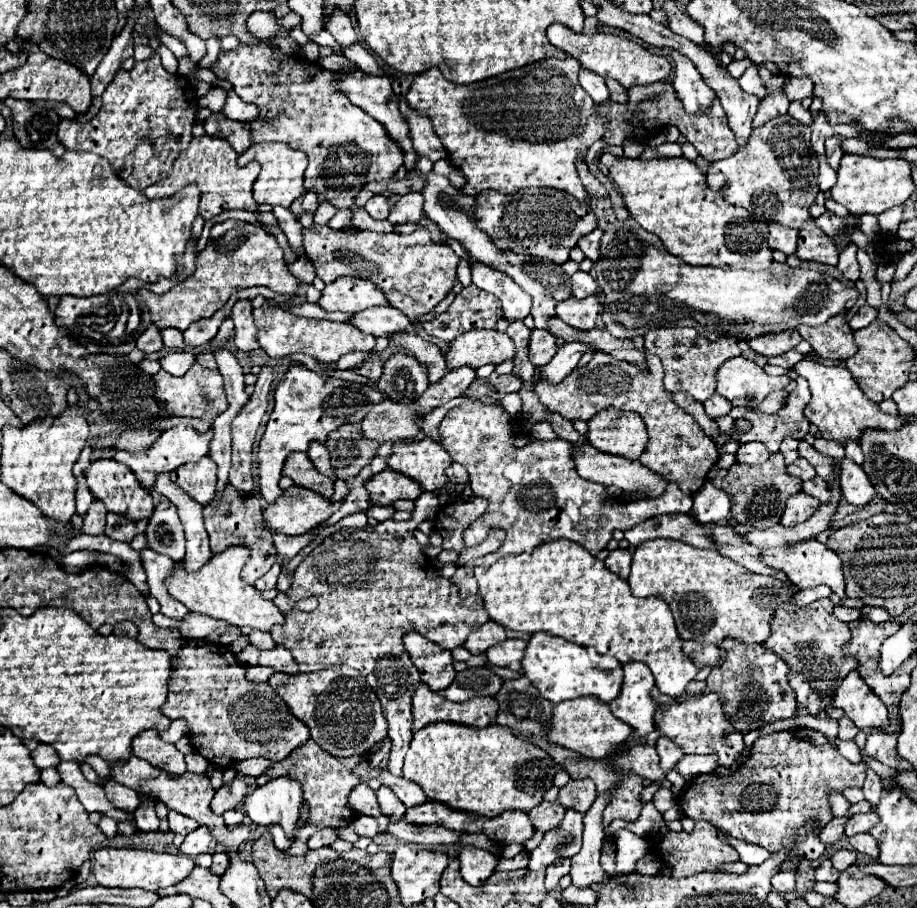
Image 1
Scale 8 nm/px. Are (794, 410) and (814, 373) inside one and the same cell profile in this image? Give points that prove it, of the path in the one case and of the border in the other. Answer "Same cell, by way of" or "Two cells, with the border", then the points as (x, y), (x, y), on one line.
Two cells, with the border (799, 377), (805, 378), (807, 380), (807, 383), (809, 384), (811, 400), (808, 402), (808, 405), (804, 408), (804, 414), (811, 423)

